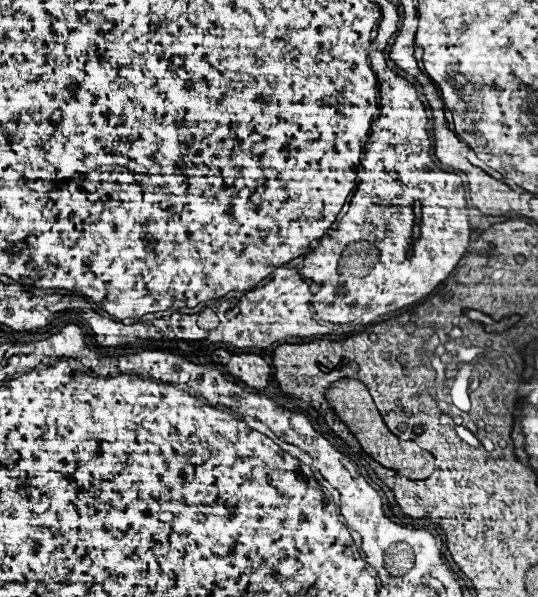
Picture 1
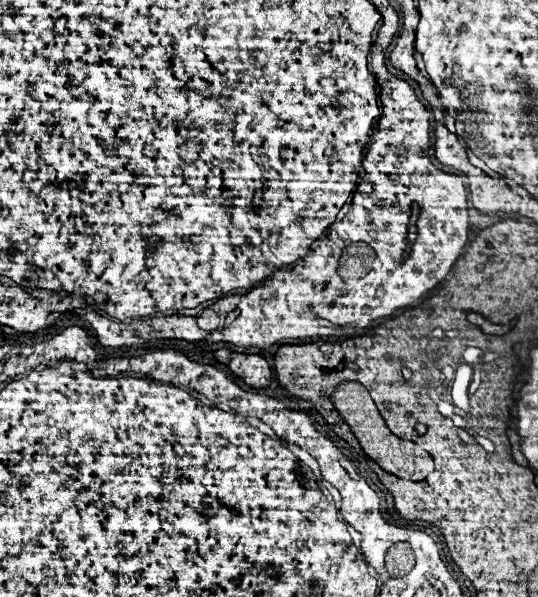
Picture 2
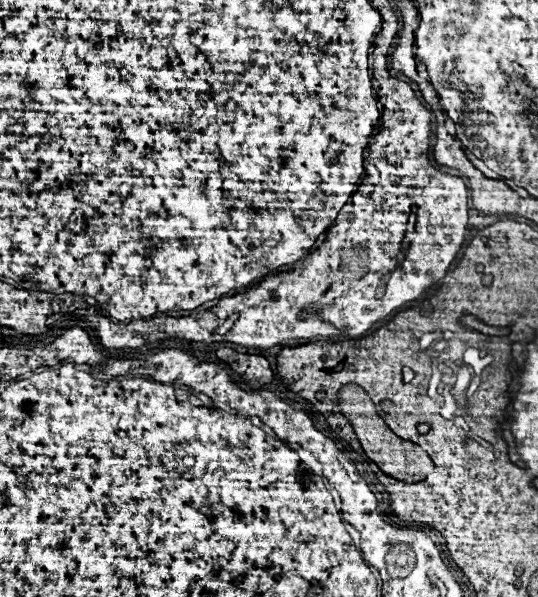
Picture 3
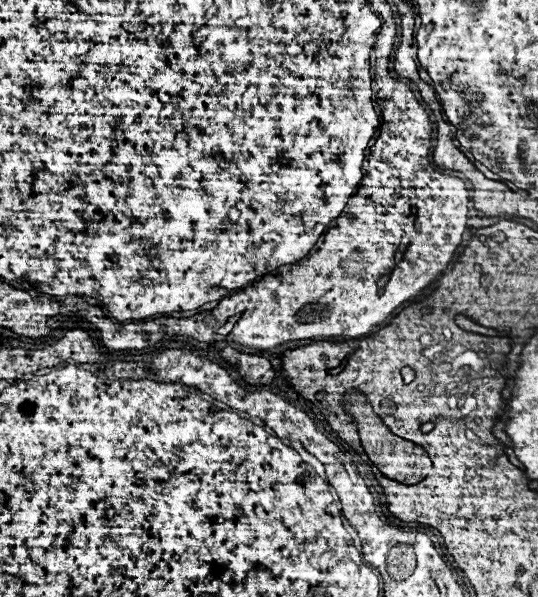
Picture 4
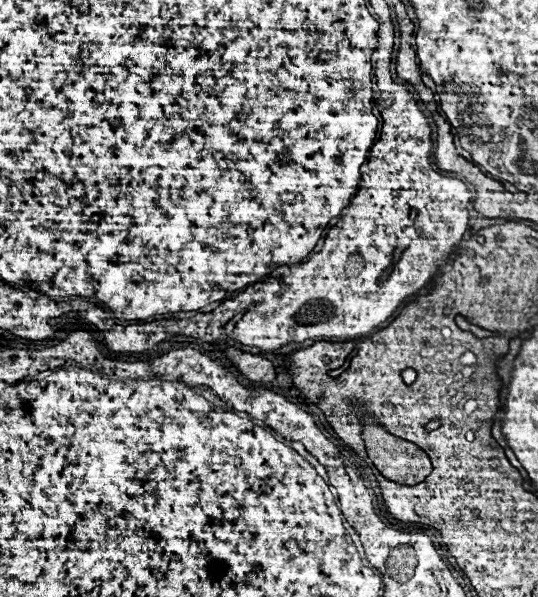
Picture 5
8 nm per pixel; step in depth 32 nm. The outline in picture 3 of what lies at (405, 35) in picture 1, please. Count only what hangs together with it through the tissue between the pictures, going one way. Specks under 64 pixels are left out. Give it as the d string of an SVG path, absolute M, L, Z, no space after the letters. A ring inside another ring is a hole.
M400 40L398 46L392 52L392 66L394 66L394 70L398 70L404 76L408 76L410 80L414 80L418 86L423 82L426 86L430 86L424 78L418 76L418 70L416 70L416 48L414 48L414 44L402 44L402 40Z

